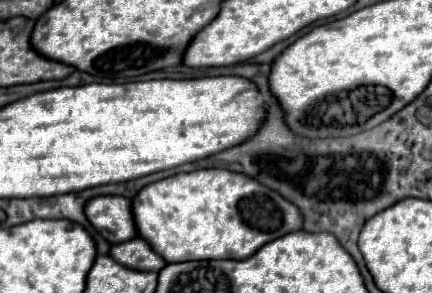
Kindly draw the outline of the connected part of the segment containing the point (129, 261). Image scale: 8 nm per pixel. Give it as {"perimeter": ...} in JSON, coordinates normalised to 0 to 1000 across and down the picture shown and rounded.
{"perimeter":[[[329,809],[264,836],[255,870],[273,898],[319,925],[370,925],[384,904],[384,891],[366,863],[356,863],[356,850]]]}

